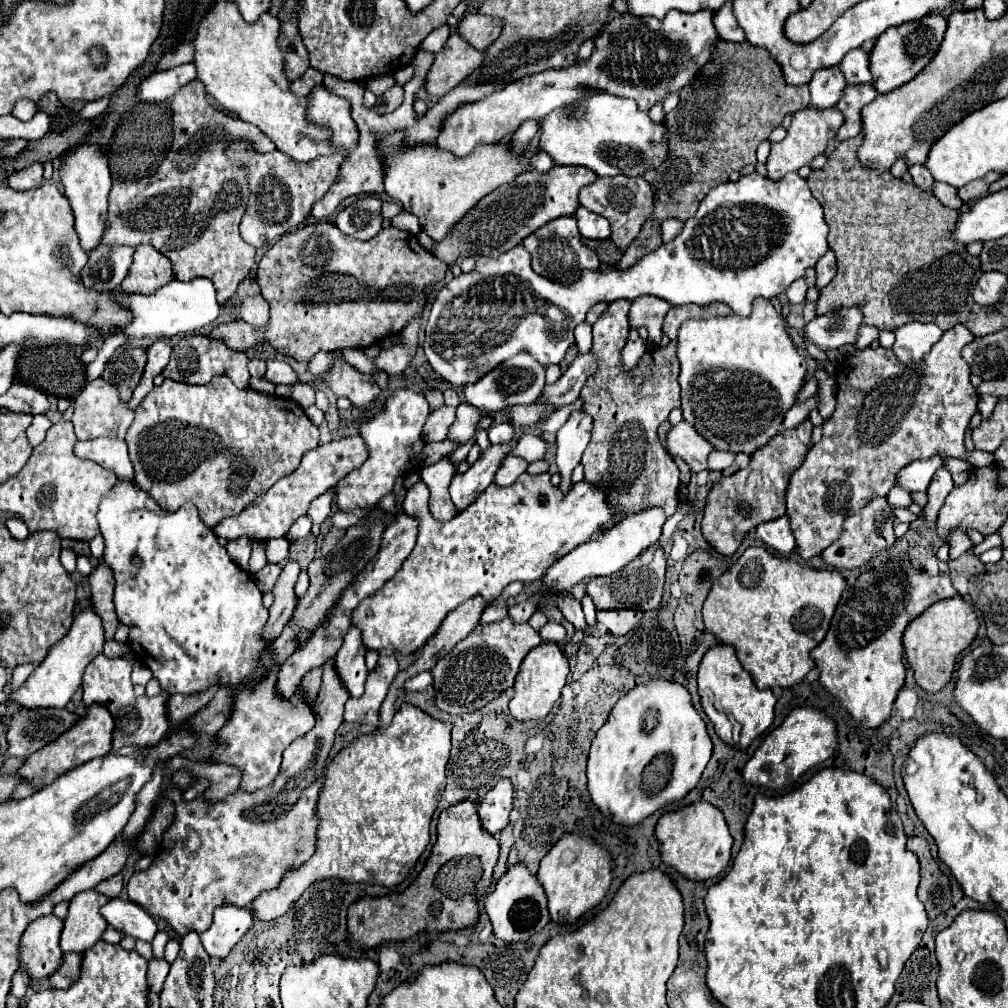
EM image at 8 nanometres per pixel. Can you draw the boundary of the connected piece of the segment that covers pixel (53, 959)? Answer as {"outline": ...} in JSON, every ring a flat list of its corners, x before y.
{"outline":[[55,914,37,918,25,930,21,938,21,966,25,966,33,978,47,978,59,970,63,960,59,946,61,930,63,922]]}

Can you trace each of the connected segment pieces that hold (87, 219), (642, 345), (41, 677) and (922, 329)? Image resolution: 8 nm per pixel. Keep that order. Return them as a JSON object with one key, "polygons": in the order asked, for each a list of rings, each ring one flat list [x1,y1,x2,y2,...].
{"polygons":[[[79,146,71,152,61,166,61,182,65,186,65,196,71,202,75,214,75,232,79,234,81,248,85,252,95,250,101,244,107,226,107,212,109,212,109,192,111,192,111,174,107,166,107,158,101,154,97,146]],[[633,328,631,330,631,334,629,334,629,340,627,340,627,344,625,344,625,348,623,348,623,364,627,366,627,368,633,368,635,364,637,364,637,360,645,354,645,350,647,350,647,342,639,336,639,332]],[[87,608,81,614,75,614,73,626,67,632,67,636,49,650,47,658,33,670,33,674,25,680,25,684,17,692,13,692,11,700,15,700,21,708,27,708,27,710,63,708,71,700,75,690,81,686,83,672,87,664,101,652,103,642,105,642,103,626,97,612,93,608]],[[911,322,903,328,895,330,895,344,893,352,901,362,921,360,933,344,941,338,941,328,937,324,923,324,923,322]]]}

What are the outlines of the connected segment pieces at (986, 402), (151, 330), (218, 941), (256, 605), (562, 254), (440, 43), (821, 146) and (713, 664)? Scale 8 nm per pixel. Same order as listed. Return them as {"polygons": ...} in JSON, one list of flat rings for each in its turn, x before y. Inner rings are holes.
{"polygons":[[[980,395,977,409,981,413,982,419,987,419,991,412,993,411,993,408,995,407,997,403,997,398,991,395]],[[199,278,199,280,193,280,193,282,173,280,167,286,159,288,155,294,149,294,149,296,117,292,117,300,123,306,127,306,135,316,133,322,127,328,121,328,117,332,125,332,133,340,141,340,141,338,169,340,177,334,179,334,179,338,189,336,189,334,197,332,199,328,213,324,219,316,219,302,215,298,215,288,213,288,211,280,207,280,207,278]],[[219,906,215,910,213,924,201,932,203,948,211,958,223,960,231,948,241,940,241,936,251,928,253,914,249,908,237,908,237,906]],[[117,480,117,484,111,488,111,494,107,494,101,500,97,520,99,520,101,536,105,540,103,562,113,570,113,580,115,580,113,604,115,604,117,618,121,624,129,626,129,630,131,630,129,632,129,646,133,648,139,662,153,670,153,676,161,682,161,688,169,694,177,694,177,692,179,694,197,694,197,692,211,688,219,680,223,682,223,686,235,686,237,688,245,678,253,676,253,670,259,668,261,650,269,646,269,642,265,642,261,638,261,628,265,626,265,622,269,618,269,610,261,604,261,590,257,588,255,580,243,568,239,568,235,562,231,562,225,548,219,546,215,532,209,530,203,524,203,520,199,518,199,510,193,504,185,504,185,508,179,508,177,512,165,512,159,508,159,504,155,504,155,500,151,500,151,496,147,496,147,492,141,492,141,488,133,480]],[[559,216,551,222,547,222,537,232,529,234,521,244,531,254,531,268,539,276,545,276,557,284,573,284,581,276,583,270,597,270,599,268,597,254,591,248,587,248,579,236,575,216]],[[441,26,439,30,433,30,433,32,423,40,421,48,429,50,429,52,439,52,439,50,445,46,447,38,449,38,449,26]],[[807,106,799,112,795,112,793,118,791,118,791,126,787,130,787,136,781,142,771,144,771,154,769,154,769,160,767,160,767,170,769,170,767,176,771,180,779,180,787,172,795,172,801,166,809,166,815,156,825,152,827,142,837,134,841,124,843,124,843,114,837,108,819,110,819,108]],[[717,642,705,652,699,664,697,684,699,684,699,696,701,696,703,710,709,716,709,720,715,724,715,732,719,734,723,742,735,746,731,738,731,722,725,710,729,710,737,718,737,722,743,726,741,736,739,736,739,748,747,748,759,734,763,734,771,726,773,716,775,716,777,698,773,696,771,690,759,690,753,684,753,678,749,676,749,672,739,664,733,646,727,646,725,642]]]}

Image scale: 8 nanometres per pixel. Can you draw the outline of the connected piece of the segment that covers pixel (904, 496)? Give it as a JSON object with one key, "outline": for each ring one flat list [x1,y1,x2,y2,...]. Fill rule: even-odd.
{"outline":[[893,488,887,498,897,508,909,508,913,504,913,492,907,488]]}

